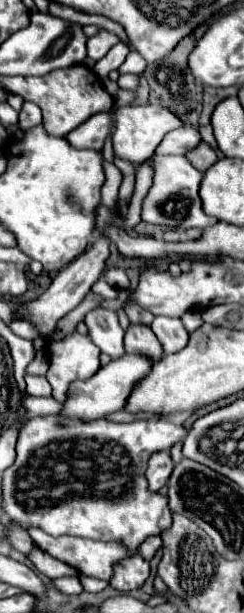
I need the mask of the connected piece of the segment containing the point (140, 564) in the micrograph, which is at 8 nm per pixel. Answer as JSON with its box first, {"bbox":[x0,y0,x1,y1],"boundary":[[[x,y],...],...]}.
{"bbox":[111,555,149,593],"boundary":[[[135,555],[117,565],[115,575],[111,579],[111,587],[115,591],[129,593],[129,591],[139,589],[147,577],[149,577],[149,561],[143,559],[141,555]]]}

